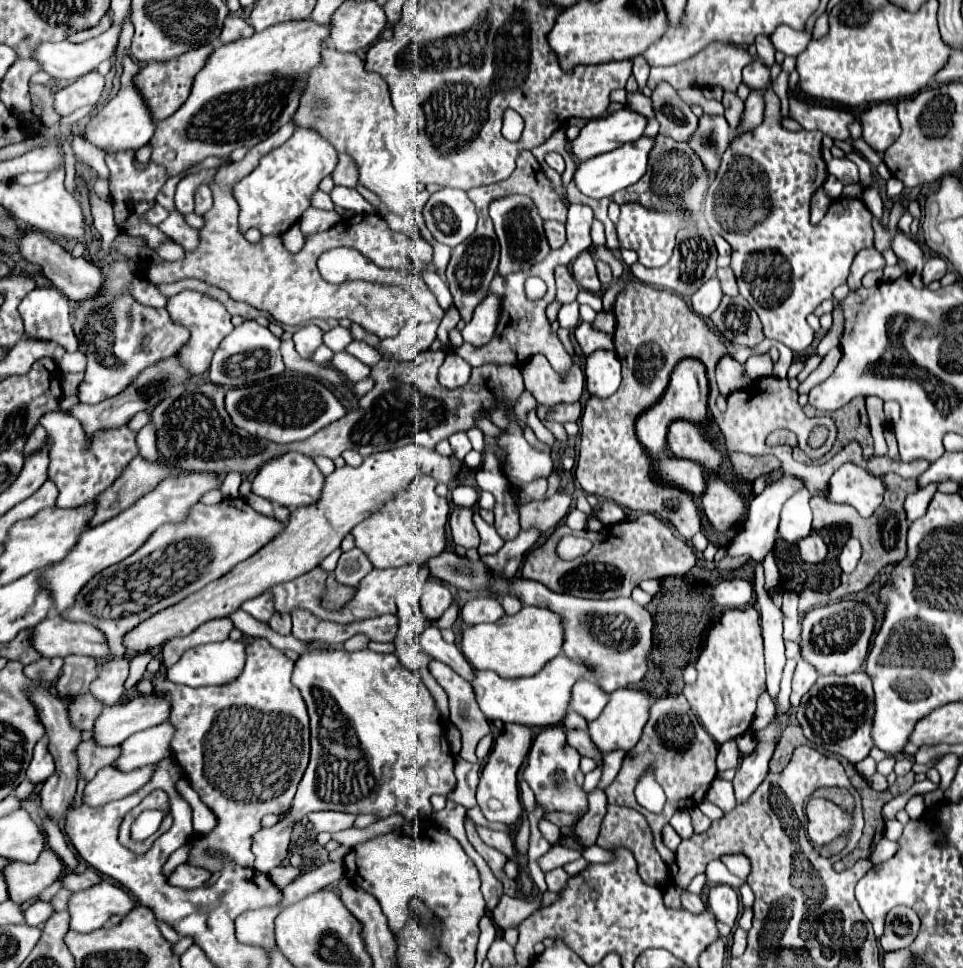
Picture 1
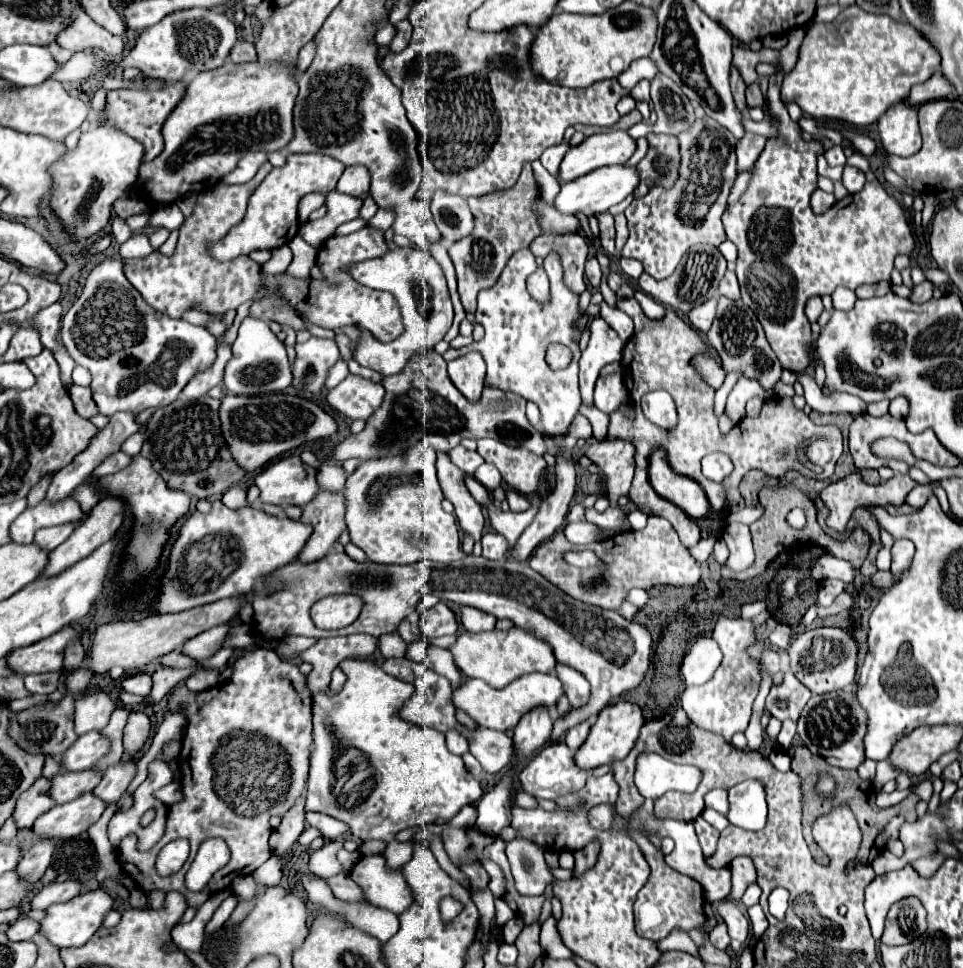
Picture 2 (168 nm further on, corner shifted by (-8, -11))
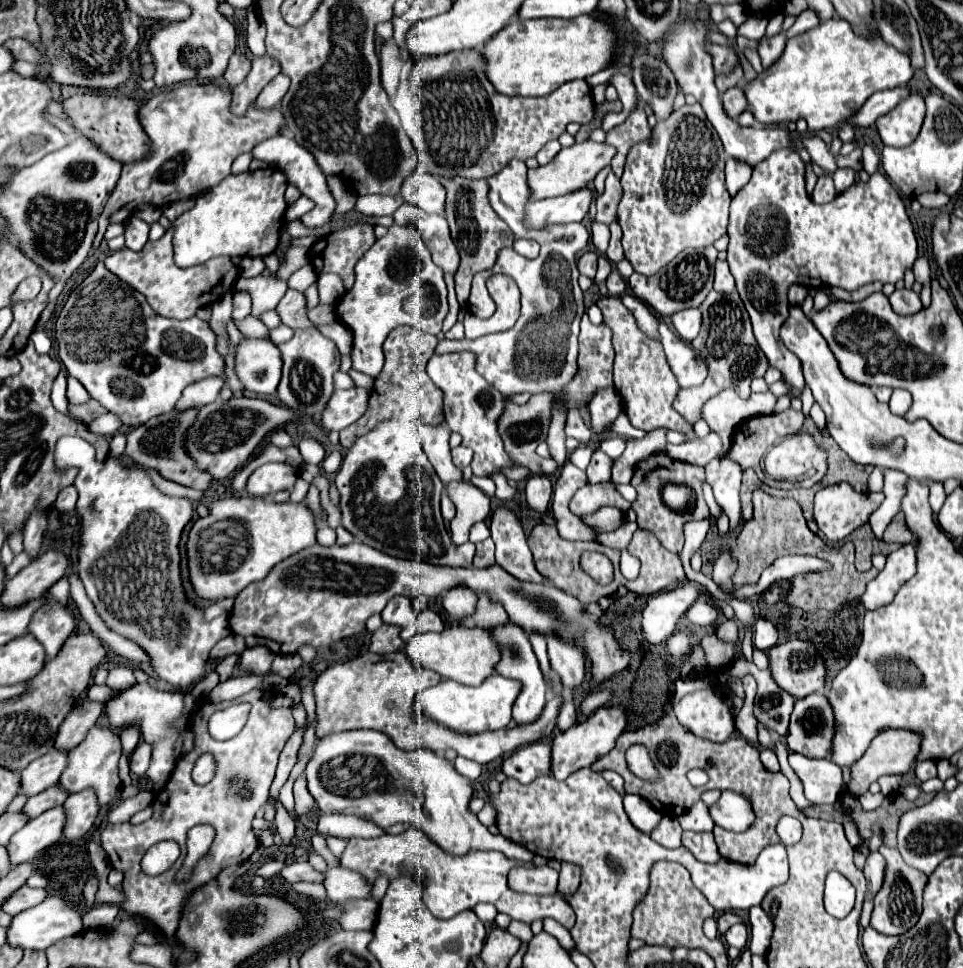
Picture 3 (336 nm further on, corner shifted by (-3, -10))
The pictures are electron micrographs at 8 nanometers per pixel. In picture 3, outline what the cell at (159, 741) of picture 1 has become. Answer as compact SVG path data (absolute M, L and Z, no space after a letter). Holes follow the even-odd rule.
M85 789L85 791L69 795L67 801L63 803L63 811L65 811L63 837L69 841L81 839L91 829L97 813L99 813L95 793L91 789Z

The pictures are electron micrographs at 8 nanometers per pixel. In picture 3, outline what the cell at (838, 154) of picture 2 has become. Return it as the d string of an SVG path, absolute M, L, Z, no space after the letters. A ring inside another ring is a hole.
M821 177L819 187L815 187L813 193L811 193L813 203L829 203L829 201L833 201L837 197L837 191L831 185L833 185L831 177Z

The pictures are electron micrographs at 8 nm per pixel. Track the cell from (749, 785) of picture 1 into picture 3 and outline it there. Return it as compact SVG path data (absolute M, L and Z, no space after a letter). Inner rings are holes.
M723 791L719 801L709 807L709 815L715 825L729 831L745 831L755 819L751 803L733 791Z

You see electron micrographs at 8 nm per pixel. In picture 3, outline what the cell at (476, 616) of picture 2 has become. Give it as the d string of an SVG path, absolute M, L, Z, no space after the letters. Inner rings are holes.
M459 585L459 589L449 589L443 595L443 607L447 609L449 615L457 619L471 615L475 611L475 603L477 603L475 593L471 593L471 589L467 589L465 585Z

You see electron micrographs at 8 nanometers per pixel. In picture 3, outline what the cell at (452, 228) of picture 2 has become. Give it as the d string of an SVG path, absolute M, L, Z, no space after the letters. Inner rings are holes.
M415 169L401 185L399 195L427 213L445 213L445 189L439 185L439 179L427 173L425 169Z

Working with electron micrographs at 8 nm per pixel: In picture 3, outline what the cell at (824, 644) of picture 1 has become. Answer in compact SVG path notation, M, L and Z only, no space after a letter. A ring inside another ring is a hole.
M791 639L771 647L767 655L771 677L795 699L823 691L825 663L813 643Z

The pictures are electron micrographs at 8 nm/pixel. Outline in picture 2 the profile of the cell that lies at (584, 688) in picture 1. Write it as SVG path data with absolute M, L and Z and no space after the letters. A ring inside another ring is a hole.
M558 664L556 666L556 676L562 680L562 684L566 688L566 696L570 700L572 708L582 708L582 706L588 704L588 700L590 700L590 684L580 672L576 672L570 666Z

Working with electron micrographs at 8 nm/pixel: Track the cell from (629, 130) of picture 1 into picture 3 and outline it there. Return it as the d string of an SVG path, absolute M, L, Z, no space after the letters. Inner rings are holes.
M593 141L575 143L573 147L561 149L551 163L539 165L539 167L527 171L527 185L531 189L529 201L547 199L547 197L559 197L559 195L567 195L567 193L573 193L577 189L583 189L587 185L587 181L595 179L595 175L603 167L607 167L611 163L613 155L615 155L615 149L611 145L607 145L607 143L593 143Z

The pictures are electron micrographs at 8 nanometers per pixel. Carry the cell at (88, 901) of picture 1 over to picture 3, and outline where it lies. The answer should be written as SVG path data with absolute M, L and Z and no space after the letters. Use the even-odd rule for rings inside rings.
M47 897L45 901L41 901L39 905L17 913L11 919L11 925L7 927L7 943L11 947L21 947L21 949L47 949L49 945L53 945L55 941L69 937L69 935L77 935L81 933L83 923L81 923L81 915L71 909L61 897Z

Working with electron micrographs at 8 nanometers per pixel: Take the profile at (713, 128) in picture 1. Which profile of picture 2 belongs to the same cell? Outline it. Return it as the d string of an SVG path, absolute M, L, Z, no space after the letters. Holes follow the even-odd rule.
M712 118L696 120L696 124L678 136L680 140L680 178L672 190L660 186L650 188L644 198L632 200L626 208L630 238L618 252L620 258L634 258L644 264L644 272L656 280L668 278L684 252L694 244L720 246L726 240L722 228L722 212L726 210L726 198L738 174L736 170L736 138L728 134L728 128L720 126Z

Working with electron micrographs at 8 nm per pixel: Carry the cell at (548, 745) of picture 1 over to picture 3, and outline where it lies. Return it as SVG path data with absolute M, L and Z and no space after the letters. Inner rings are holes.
M545 741L523 745L503 761L501 769L507 777L515 777L519 783L531 783L535 777L551 771L551 745Z

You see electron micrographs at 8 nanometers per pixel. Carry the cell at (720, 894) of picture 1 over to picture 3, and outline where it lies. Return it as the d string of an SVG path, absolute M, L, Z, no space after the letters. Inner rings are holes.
M733 925L727 933L725 933L725 939L729 945L737 947L737 949L745 949L747 945L747 927L745 925Z

